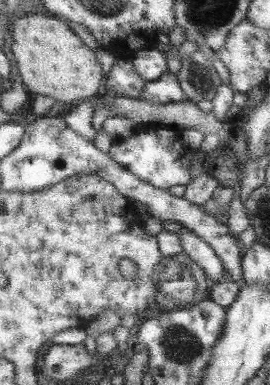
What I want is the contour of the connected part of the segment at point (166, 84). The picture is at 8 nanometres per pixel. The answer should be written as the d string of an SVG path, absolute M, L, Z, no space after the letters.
M167 70L157 81L150 81L144 87L144 93L140 95L141 101L151 103L177 103L187 99L184 89L181 87L177 73Z

